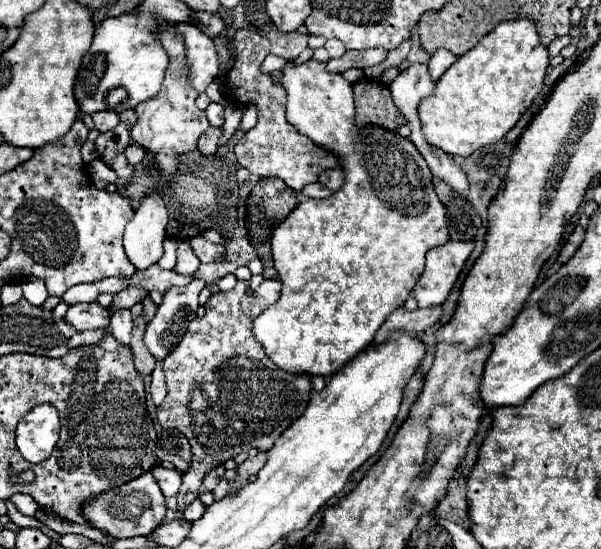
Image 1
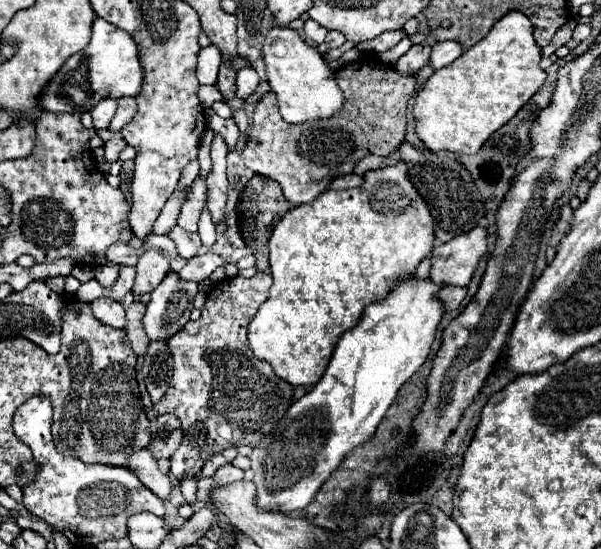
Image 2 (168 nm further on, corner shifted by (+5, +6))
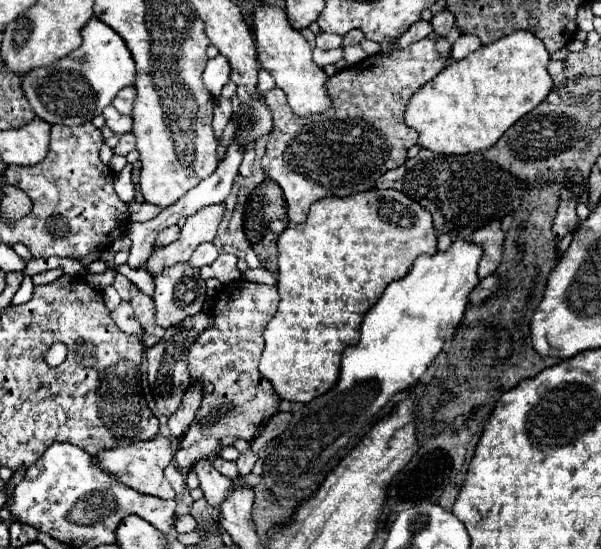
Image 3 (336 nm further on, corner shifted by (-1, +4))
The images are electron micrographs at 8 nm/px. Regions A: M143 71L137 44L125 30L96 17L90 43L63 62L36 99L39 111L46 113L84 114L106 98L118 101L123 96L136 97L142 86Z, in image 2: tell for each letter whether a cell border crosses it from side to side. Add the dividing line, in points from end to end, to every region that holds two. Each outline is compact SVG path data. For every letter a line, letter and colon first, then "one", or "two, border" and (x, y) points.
A: one

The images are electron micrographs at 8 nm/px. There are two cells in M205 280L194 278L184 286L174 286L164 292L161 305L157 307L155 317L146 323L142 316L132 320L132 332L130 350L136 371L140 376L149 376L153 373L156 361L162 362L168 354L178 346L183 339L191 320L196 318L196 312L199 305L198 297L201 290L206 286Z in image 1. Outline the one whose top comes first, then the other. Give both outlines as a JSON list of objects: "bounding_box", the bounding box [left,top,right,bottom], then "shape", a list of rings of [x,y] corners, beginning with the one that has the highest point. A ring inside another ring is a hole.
[{"bounding_box":[144,278,206,362],"shape":[[[194,278],[184,286],[174,286],[164,292],[161,305],[157,307],[155,317],[146,323],[144,333],[144,343],[149,352],[155,357],[155,361],[162,362],[167,358],[168,354],[173,352],[173,349],[178,346],[183,339],[191,320],[196,318],[196,312],[199,305],[198,297],[201,290],[206,286],[205,280]]]},{"bounding_box":[130,316,156,377],"shape":[[[142,316],[132,320],[130,350],[136,371],[141,377],[151,375],[156,366],[155,357],[144,343],[145,329],[146,320]]]}]

